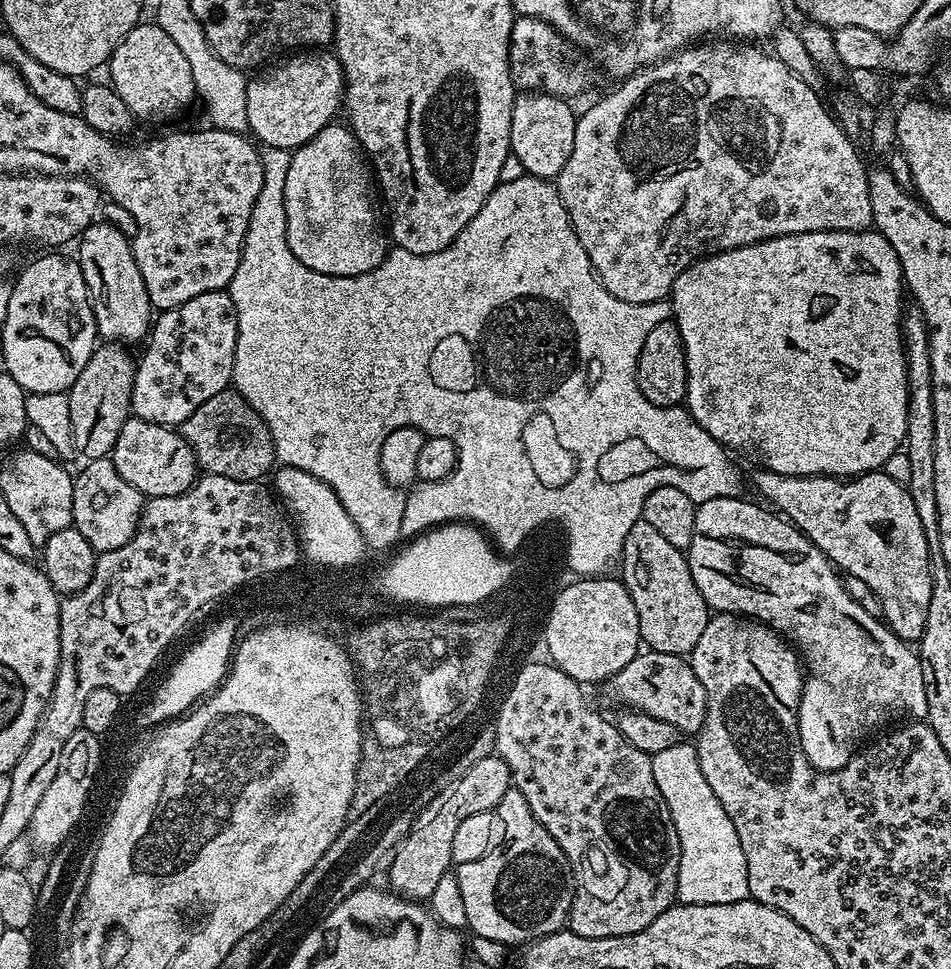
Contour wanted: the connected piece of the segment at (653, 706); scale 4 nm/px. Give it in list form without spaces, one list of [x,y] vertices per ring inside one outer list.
[[[651,650],[637,653],[611,679],[615,694],[627,707],[670,722],[682,734],[699,732],[706,714],[706,692],[694,674],[691,663],[683,657]]]

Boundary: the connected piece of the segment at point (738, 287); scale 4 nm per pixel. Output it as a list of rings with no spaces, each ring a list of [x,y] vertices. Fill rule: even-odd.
[[[807,232],[763,240],[706,256],[690,265],[674,282],[670,293],[672,316],[684,343],[688,371],[687,411],[705,430],[737,457],[749,456],[761,469],[783,476],[834,476],[851,478],[885,467],[884,463],[901,451],[908,417],[908,375],[904,357],[902,317],[906,285],[898,254],[881,232]]]

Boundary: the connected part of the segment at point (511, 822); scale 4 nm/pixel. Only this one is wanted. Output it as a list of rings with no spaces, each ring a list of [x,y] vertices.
[[[515,786],[502,794],[502,802],[498,802],[494,813],[498,839],[484,857],[455,865],[454,873],[466,906],[471,935],[507,946],[523,946],[561,931],[567,925],[574,891],[572,868],[562,846],[534,818],[530,802],[526,802]]]

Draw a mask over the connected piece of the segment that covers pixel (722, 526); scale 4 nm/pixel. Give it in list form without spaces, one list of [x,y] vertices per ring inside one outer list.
[[[740,496],[730,498],[710,498],[710,502],[702,502],[696,505],[696,517],[694,518],[694,538],[690,538],[690,546],[686,549],[690,574],[702,594],[702,598],[709,606],[709,609],[716,612],[731,612],[737,616],[758,620],[762,624],[767,624],[769,628],[780,633],[789,644],[793,645],[802,657],[806,665],[806,675],[804,678],[804,689],[800,692],[800,705],[798,706],[798,734],[800,735],[800,745],[806,754],[808,761],[817,768],[819,772],[836,772],[858,749],[873,735],[879,724],[884,724],[887,720],[892,720],[895,716],[900,718],[924,718],[928,714],[928,699],[926,698],[926,682],[922,674],[920,657],[917,649],[907,640],[899,640],[893,632],[888,629],[879,615],[868,613],[869,609],[865,605],[854,602],[850,598],[847,583],[842,579],[841,573],[837,571],[831,560],[825,556],[823,550],[808,539],[791,520],[759,503],[751,504]]]

